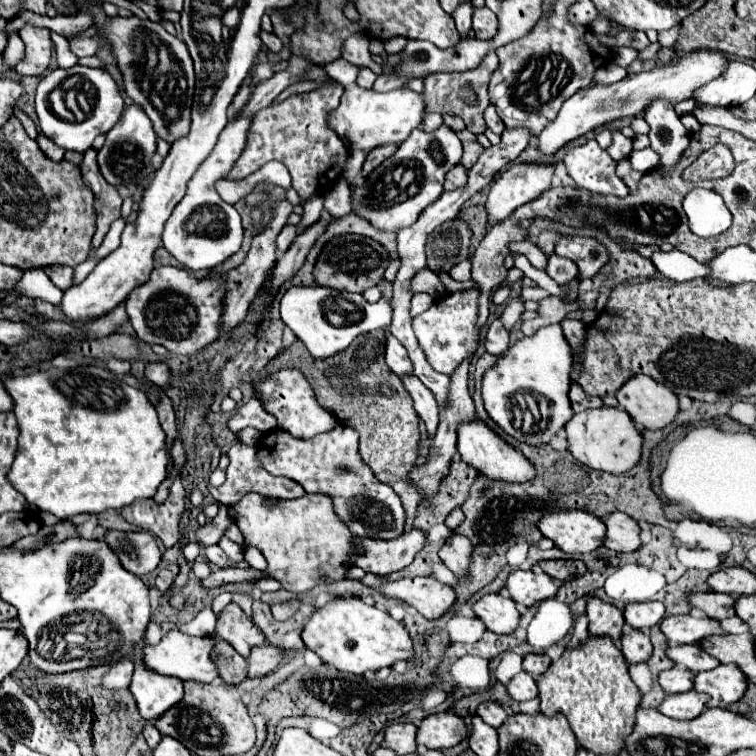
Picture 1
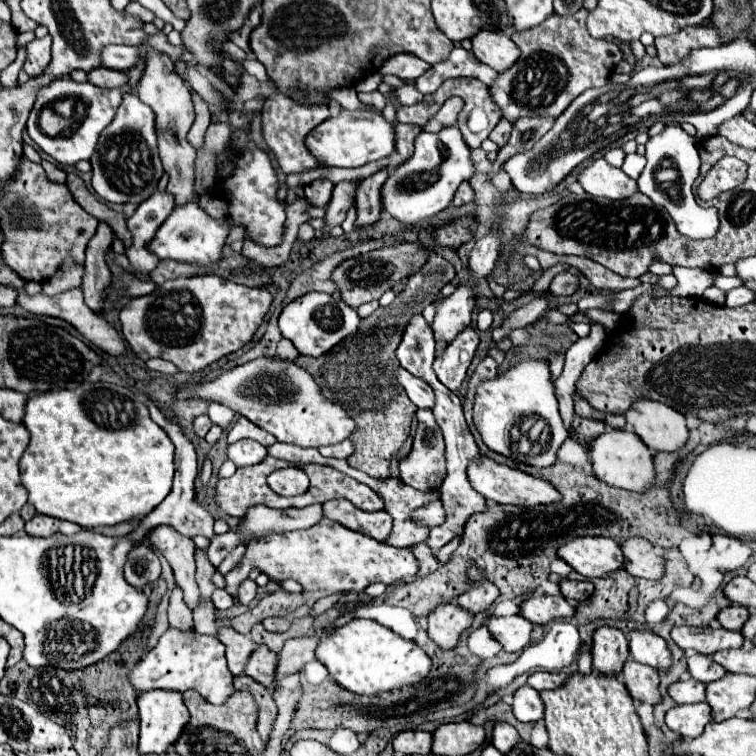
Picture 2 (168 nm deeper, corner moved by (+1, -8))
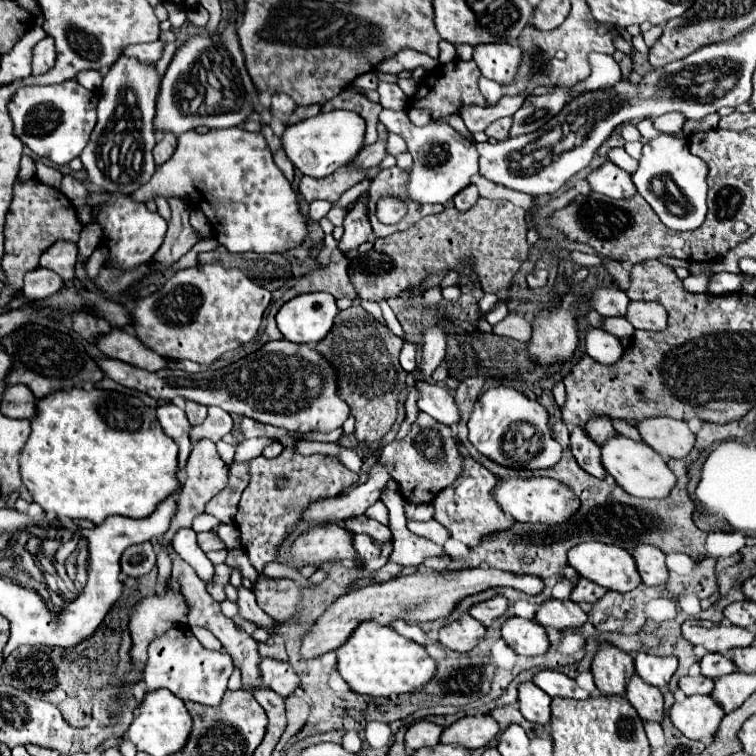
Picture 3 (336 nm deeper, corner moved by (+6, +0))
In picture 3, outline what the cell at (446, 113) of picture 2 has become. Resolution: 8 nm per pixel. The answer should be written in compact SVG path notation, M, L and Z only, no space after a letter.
M411 107L407 113L409 113L411 123L417 125L417 127L423 127L423 125L427 125L431 121L431 113L427 109L413 109Z

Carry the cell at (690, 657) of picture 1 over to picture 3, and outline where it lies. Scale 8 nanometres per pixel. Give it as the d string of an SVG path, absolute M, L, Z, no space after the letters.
M709 653L705 655L701 661L701 673L709 679L715 679L715 677L723 677L723 675L729 675L729 673L735 673L739 671L737 665L733 665L733 659L727 657L727 655L719 655L719 653Z

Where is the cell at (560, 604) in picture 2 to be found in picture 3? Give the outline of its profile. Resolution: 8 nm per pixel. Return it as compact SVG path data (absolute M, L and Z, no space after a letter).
M551 599L539 607L535 621L543 627L551 627L557 631L571 631L585 625L587 613L573 601Z

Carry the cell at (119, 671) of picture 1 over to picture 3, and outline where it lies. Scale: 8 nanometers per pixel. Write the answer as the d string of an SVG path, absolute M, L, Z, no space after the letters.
M177 627L177 629L169 629L165 635L157 637L149 645L149 659L145 665L143 683L147 691L169 689L181 701L193 701L193 703L217 707L227 689L231 671L233 671L233 663L225 651L209 651L195 639L189 627Z

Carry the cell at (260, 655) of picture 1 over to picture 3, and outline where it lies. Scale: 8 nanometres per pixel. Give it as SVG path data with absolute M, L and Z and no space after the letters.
M487 567L487 569L463 569L463 571L443 571L443 573L415 573L409 577L401 575L385 583L351 589L323 613L321 619L313 625L313 631L305 635L301 645L301 655L305 659L311 659L327 651L339 649L351 637L353 629L357 629L361 621L391 625L395 619L403 619L407 623L447 619L461 599L493 587L511 587L527 595L539 595L543 591L543 581L535 575L515 575Z

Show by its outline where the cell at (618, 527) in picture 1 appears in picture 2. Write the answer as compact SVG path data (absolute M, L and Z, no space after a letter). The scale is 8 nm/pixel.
M644 537L626 539L620 547L624 553L624 569L630 575L644 579L660 579L664 575L664 559Z

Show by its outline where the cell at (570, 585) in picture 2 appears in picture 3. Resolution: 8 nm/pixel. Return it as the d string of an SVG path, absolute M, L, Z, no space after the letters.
M579 577L577 585L575 585L573 593L571 593L571 601L575 601L575 603L595 603L595 601L599 601L603 597L603 593L605 593L603 587L595 585L589 579Z

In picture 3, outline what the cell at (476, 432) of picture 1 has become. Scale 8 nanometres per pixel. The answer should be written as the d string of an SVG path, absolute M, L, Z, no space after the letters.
M531 477L531 479L505 479L493 489L497 503L503 511L519 523L543 523L543 525L559 525L565 523L577 513L579 497L565 485L549 477Z

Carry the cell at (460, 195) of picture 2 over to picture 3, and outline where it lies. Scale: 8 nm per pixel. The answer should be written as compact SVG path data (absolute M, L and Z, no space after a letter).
M469 185L469 187L465 187L461 193L457 193L457 195L453 197L453 203L455 203L455 207L457 207L459 211L469 211L469 209L477 203L477 199L479 199L477 187L475 187L475 185Z

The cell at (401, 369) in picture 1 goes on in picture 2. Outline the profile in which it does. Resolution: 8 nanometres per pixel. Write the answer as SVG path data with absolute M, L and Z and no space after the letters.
M400 365L394 371L396 371L398 383L402 385L402 389L406 391L406 395L416 407L434 407L434 393L422 379L416 379L406 369L400 369Z

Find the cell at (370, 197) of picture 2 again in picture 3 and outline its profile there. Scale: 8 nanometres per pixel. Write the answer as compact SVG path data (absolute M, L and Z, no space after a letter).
M359 201L357 207L353 211L347 213L345 217L345 233L343 233L343 239L339 241L337 249L347 257L351 259L351 251L357 249L361 243L369 241L371 237L371 225L369 225L369 219L367 219L367 207L365 207L365 201Z

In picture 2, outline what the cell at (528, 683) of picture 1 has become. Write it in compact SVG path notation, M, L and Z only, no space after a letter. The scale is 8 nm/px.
M522 685L516 689L512 709L514 709L516 719L526 721L526 723L534 723L534 721L542 719L542 715L544 715L544 705L542 705L540 693L536 689L532 689L530 685Z

